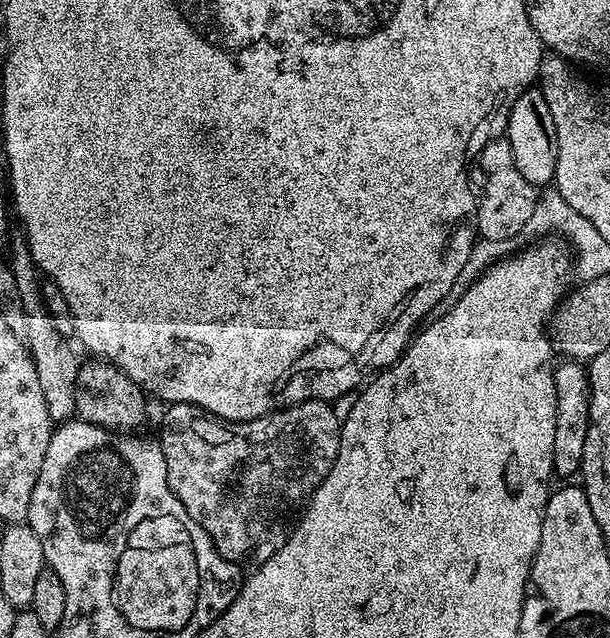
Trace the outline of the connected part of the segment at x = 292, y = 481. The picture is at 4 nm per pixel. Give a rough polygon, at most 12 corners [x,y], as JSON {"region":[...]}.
{"region":[[329,401],[171,404],[170,490],[235,563],[332,471]]}

